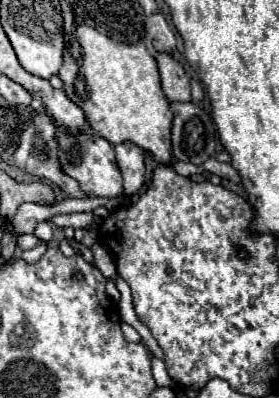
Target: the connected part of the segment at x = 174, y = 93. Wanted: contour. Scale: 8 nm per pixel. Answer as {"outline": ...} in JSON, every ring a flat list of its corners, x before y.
{"outline":[[157,53,155,59,159,63,161,83,163,83,163,91,167,93,167,99,171,103,173,101,191,101,189,79,187,79,183,67,169,53]]}

